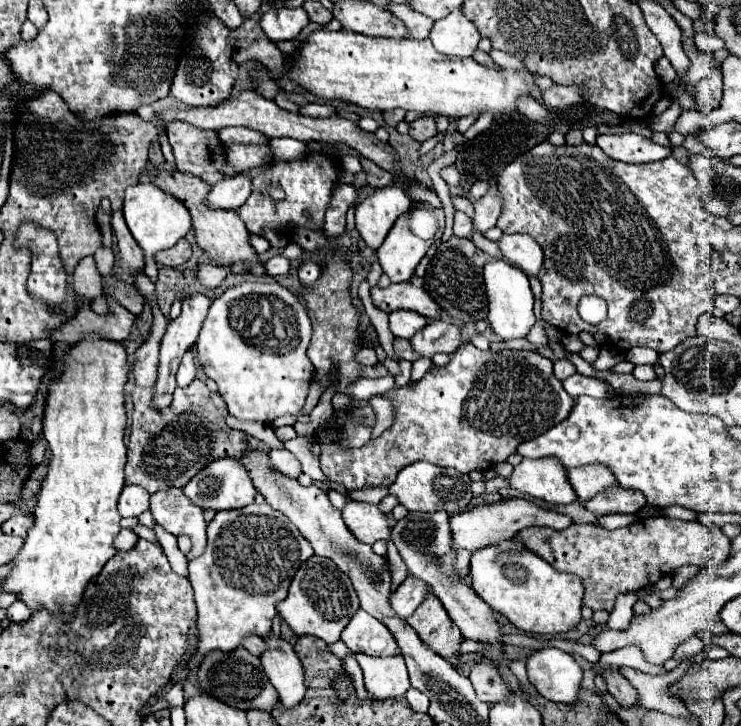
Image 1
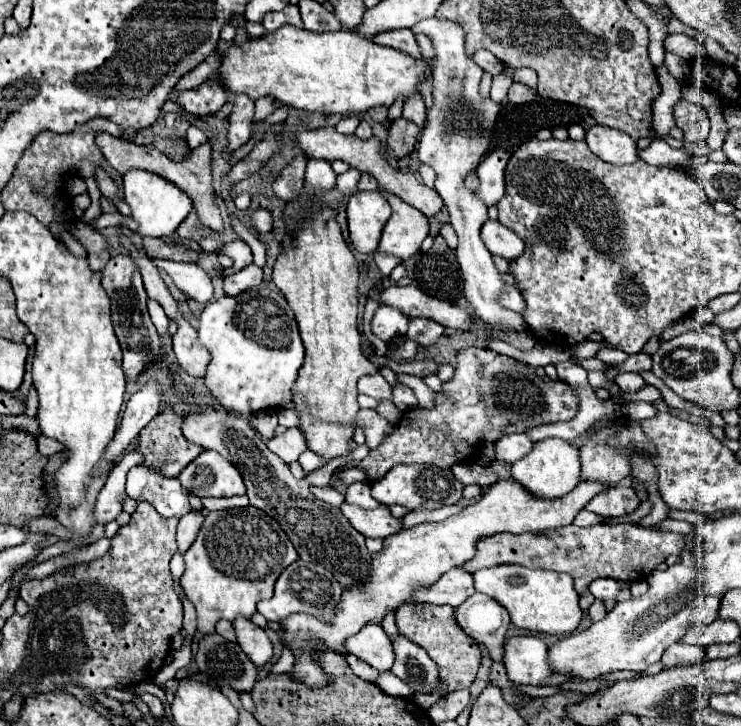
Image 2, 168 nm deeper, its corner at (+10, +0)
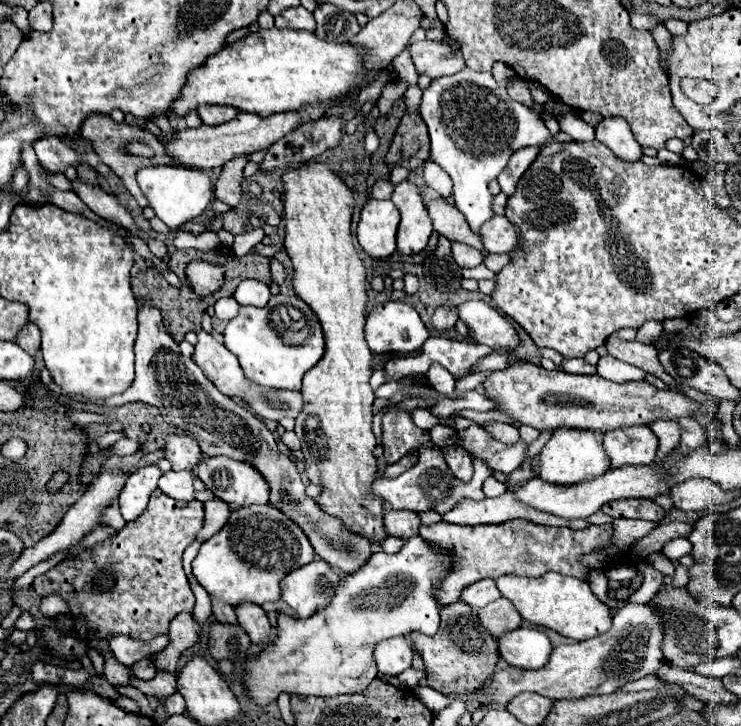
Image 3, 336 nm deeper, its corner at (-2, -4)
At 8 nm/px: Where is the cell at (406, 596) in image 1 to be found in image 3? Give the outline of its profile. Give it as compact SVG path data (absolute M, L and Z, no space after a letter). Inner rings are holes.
M482 579L482 581L476 581L476 583L462 589L460 601L470 605L472 609L482 609L484 605L488 605L488 603L500 599L500 597L502 595L496 589L496 583L492 579Z

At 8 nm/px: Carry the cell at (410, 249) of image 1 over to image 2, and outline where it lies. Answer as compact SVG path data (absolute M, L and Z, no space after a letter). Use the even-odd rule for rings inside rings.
M384 193L384 199L392 207L392 217L388 219L378 251L396 255L400 259L410 259L422 245L428 235L428 219L408 203L400 201L400 197L392 197L392 193Z

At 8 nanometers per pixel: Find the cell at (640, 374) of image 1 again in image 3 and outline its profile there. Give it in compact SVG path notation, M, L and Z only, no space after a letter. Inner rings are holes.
M514 359L502 371L492 371L484 383L484 395L494 403L494 411L502 411L514 419L516 425L530 425L538 431L544 429L590 429L608 431L628 425L648 425L656 419L688 417L692 411L700 409L704 413L714 413L716 407L692 401L678 391L660 391L648 381L628 381L614 383L602 379L600 375L568 375L564 371L546 371L540 365Z

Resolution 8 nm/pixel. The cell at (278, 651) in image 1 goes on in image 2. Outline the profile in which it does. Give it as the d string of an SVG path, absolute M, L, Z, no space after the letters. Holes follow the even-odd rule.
M238 617L234 621L234 629L236 629L238 645L254 661L254 665L266 665L272 657L272 643L264 633L264 629L256 627L246 617Z

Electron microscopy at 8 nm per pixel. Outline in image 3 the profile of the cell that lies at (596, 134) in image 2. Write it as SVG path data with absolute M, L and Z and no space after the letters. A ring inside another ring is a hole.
M608 117L596 125L596 139L604 143L618 159L634 163L642 157L642 147L636 143L624 119Z

